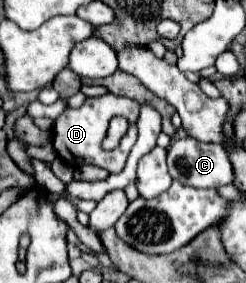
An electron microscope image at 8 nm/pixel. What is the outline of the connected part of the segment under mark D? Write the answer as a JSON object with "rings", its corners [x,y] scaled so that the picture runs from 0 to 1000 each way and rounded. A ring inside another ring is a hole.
{"rings":[[[411,336],[411,343],[354,343],[346,364],[321,385],[289,385],[272,378],[215,442],[215,519],[232,527],[232,541],[264,541],[289,562],[305,562],[321,583],[354,576],[354,583],[394,583],[435,597],[443,611],[484,611],[508,590],[516,548],[533,534],[533,519],[557,498],[557,420],[565,420],[565,364],[524,350],[524,343],[492,343],[492,336]],[[451,413],[516,413],[524,428],[524,456],[516,477],[492,491],[484,519],[451,527],[451,534],[419,534],[419,491],[435,484],[435,449],[443,449],[443,420]]]}

